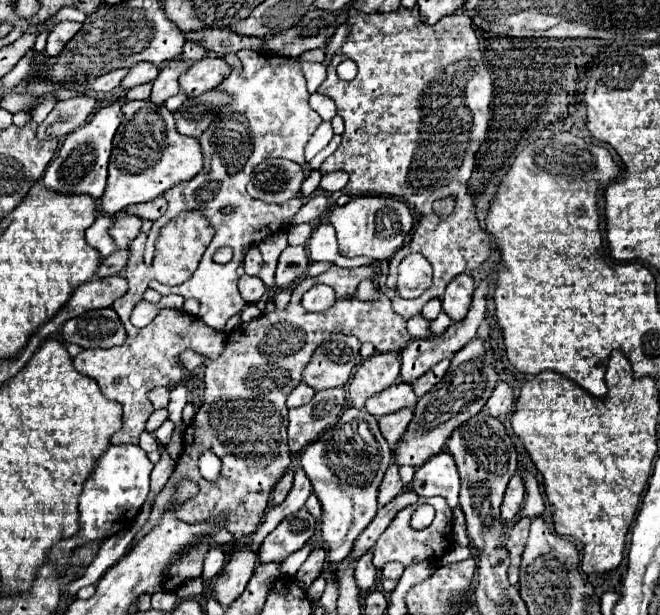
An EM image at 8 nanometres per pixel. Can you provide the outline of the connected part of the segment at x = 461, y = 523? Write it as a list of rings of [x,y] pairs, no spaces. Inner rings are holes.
[[[459,506],[453,510],[453,538],[455,538],[457,544],[461,544],[461,546],[469,546],[467,526],[465,526],[465,518],[463,518]]]

